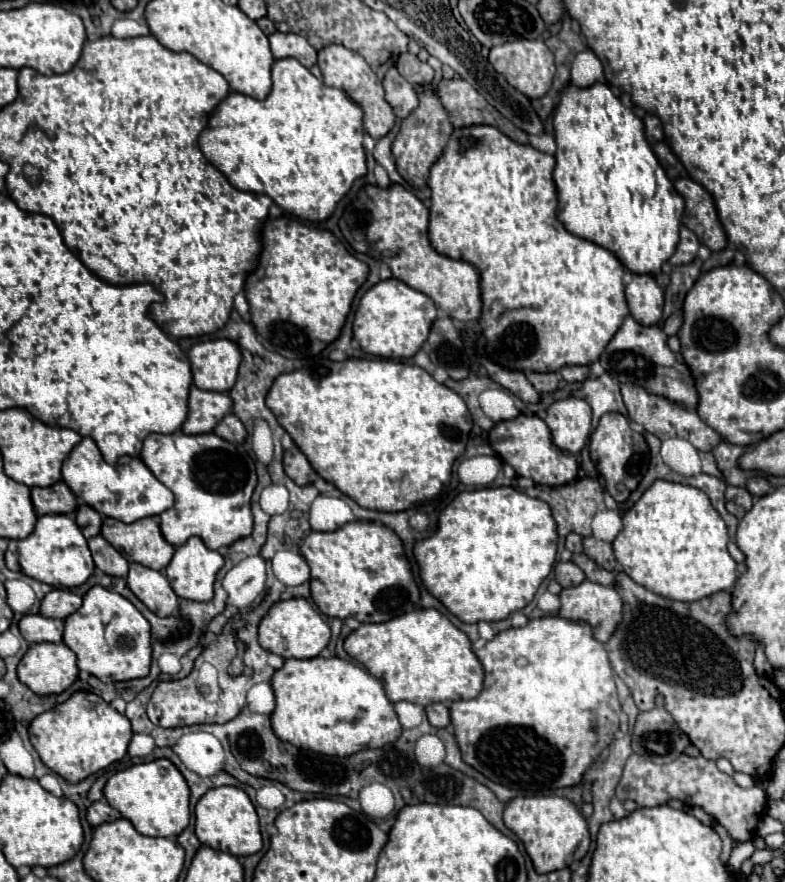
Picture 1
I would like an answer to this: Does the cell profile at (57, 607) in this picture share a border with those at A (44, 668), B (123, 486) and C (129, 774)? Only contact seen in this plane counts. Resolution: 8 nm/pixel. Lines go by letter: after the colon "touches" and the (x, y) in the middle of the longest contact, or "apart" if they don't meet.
A: apart
B: apart
C: apart

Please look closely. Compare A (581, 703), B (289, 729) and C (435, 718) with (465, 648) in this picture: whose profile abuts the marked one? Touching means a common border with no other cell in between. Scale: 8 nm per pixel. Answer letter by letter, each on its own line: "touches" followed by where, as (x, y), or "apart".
A: touches (482, 680)
B: touches (376, 677)
C: touches (437, 702)

